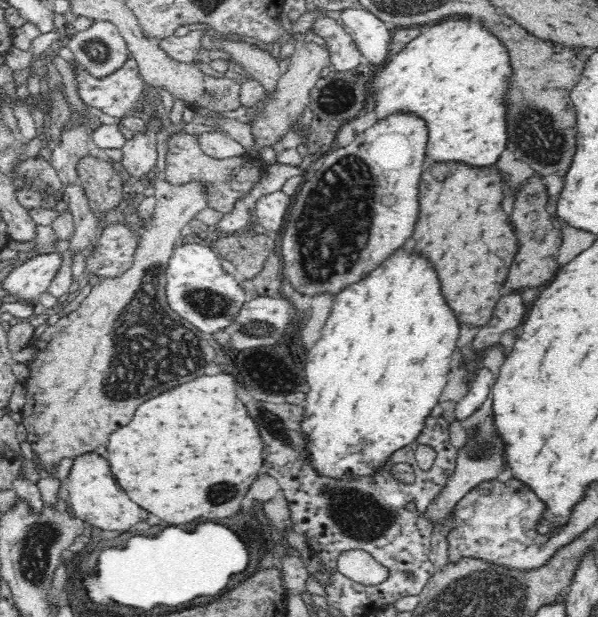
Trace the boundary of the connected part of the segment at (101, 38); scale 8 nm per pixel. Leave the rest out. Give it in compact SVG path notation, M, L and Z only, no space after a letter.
M100 19L89 28L74 32L67 46L76 60L91 73L107 76L128 59L126 39L113 22Z

